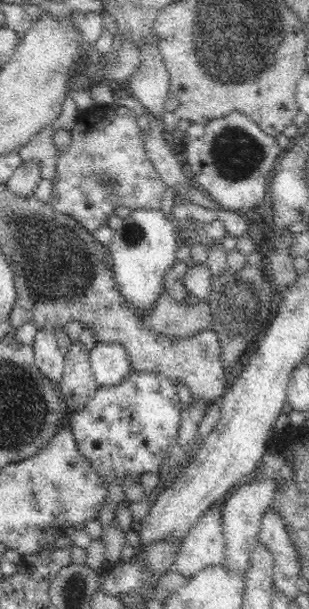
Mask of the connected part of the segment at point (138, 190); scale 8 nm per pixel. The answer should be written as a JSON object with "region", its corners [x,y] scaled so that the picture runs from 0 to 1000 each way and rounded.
{"region":[[[362,171],[359,174],[304,176],[291,182],[259,184],[239,210],[227,215],[236,228],[230,246],[181,264],[175,287],[175,325],[165,335],[191,350],[207,350],[272,369],[301,383],[350,368],[350,360],[392,340],[427,348],[524,348],[537,307],[505,282],[492,263],[472,250],[466,217],[447,205],[447,192],[417,177]]]}

